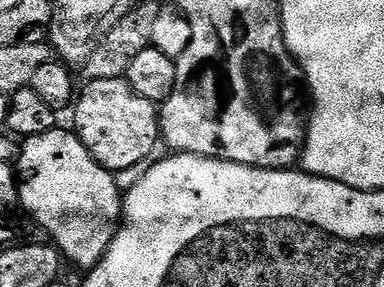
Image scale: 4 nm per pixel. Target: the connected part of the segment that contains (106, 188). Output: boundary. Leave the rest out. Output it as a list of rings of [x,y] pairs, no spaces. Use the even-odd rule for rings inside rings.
[[[58,129],[20,144],[17,174],[24,214],[42,227],[68,262],[70,259],[84,269],[96,267],[117,236],[123,218],[123,191],[113,180],[114,172],[96,163],[72,130]]]

